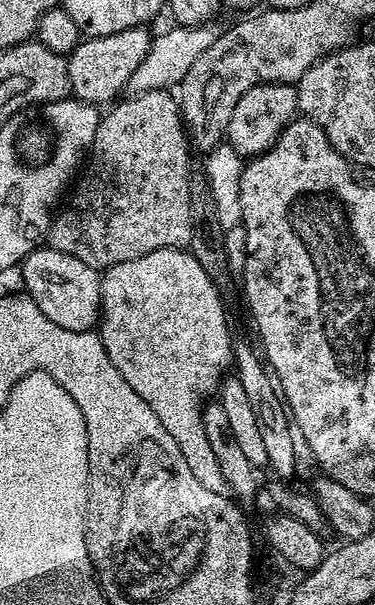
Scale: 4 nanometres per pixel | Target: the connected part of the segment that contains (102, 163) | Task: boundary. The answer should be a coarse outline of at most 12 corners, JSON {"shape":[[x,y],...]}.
{"shape":[[169,90],[101,114],[48,245],[104,272],[191,240]]}

